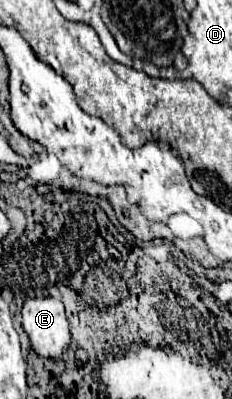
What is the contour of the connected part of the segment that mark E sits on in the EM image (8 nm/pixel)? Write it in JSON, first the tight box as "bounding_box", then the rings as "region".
{"bounding_box":[23,298,71,360],"region":[[[29,298],[23,304],[23,330],[33,350],[49,360],[61,360],[71,344],[71,330],[63,302],[55,298]]]}

